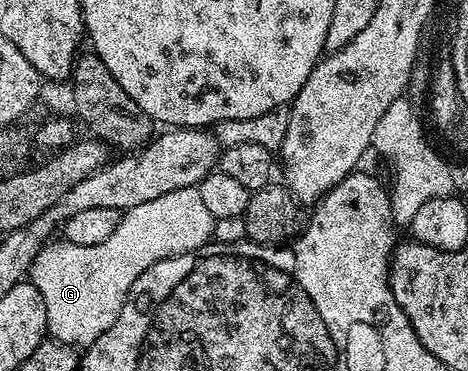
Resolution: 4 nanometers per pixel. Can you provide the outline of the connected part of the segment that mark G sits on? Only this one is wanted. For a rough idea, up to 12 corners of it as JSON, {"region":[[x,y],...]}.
{"region":[[198,188],[126,210],[93,247],[44,244],[29,280],[46,332],[86,347],[137,275],[200,249]]}

